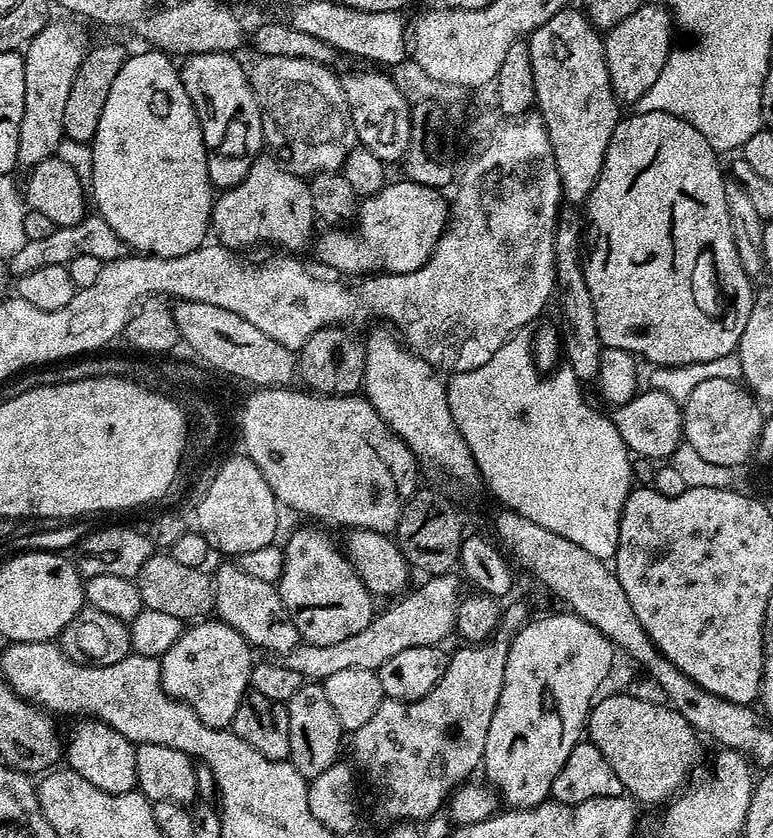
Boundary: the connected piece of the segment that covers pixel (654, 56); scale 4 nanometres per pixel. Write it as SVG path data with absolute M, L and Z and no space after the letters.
M652 2L645 3L629 18L624 18L618 26L607 31L604 39L607 72L611 88L621 103L634 104L658 80L672 49L672 32L674 22L671 13L661 5L652 5Z

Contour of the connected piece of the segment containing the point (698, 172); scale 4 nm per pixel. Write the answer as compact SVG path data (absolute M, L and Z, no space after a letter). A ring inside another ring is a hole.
M636 112L625 115L616 124L598 174L596 184L586 201L588 220L592 223L592 249L586 252L582 263L586 286L590 288L590 302L594 302L594 314L598 322L598 338L604 348L621 348L631 352L641 361L649 360L649 365L662 368L686 366L690 363L704 363L723 360L737 351L742 332L746 329L753 302L753 281L744 272L735 248L734 235L730 230L729 211L726 210L726 181L720 173L718 154L706 142L706 138L690 122L669 112Z

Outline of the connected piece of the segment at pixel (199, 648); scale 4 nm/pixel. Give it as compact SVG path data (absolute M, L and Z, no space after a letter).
M208 618L185 627L178 642L159 657L160 681L166 694L188 704L206 727L228 728L244 693L250 688L248 676L254 663L252 655L241 632L220 623L219 619Z

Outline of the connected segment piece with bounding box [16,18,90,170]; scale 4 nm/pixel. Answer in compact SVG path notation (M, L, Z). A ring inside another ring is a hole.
M53 19L28 47L23 49L26 70L26 106L22 106L22 130L18 130L17 165L31 170L38 162L56 155L58 146L66 138L62 118L66 111L66 98L70 98L70 86L74 86L74 74L82 66L90 41L75 19Z

